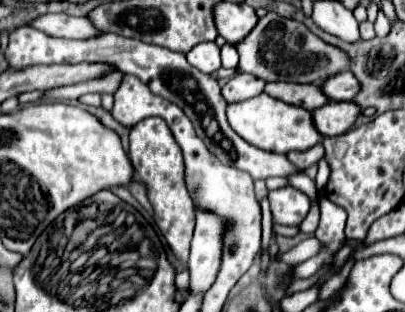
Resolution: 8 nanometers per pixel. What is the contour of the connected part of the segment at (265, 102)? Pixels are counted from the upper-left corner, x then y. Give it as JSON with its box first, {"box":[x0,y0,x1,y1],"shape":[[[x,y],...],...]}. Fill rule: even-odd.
{"box":[225,94,321,154],"shape":[[[259,94],[259,96],[253,96],[249,100],[227,104],[225,112],[227,112],[229,126],[245,142],[259,146],[261,150],[287,154],[291,150],[305,150],[305,148],[321,142],[321,134],[315,130],[315,126],[311,122],[311,112],[307,112],[299,106],[279,102],[277,98],[271,98],[267,94]]]}

